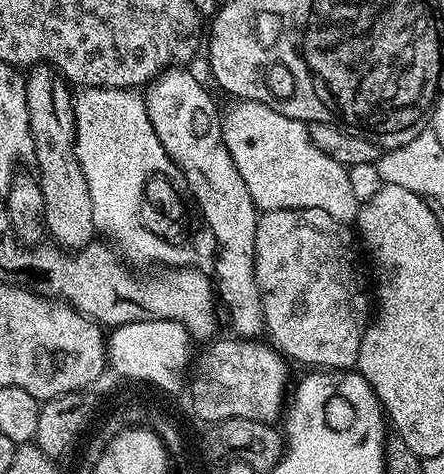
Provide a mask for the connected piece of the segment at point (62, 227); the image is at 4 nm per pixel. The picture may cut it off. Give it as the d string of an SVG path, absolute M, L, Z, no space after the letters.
M34 65L28 70L25 78L25 102L29 112L29 130L33 136L32 156L37 157L35 176L43 191L45 228L48 236L60 248L66 251L76 251L89 244L94 238L95 230L91 215L91 195L87 191L87 179L83 175L83 167L79 167L75 152L77 148L77 120L73 110L75 97L72 92L69 94L68 91L70 92L66 82L52 65Z

